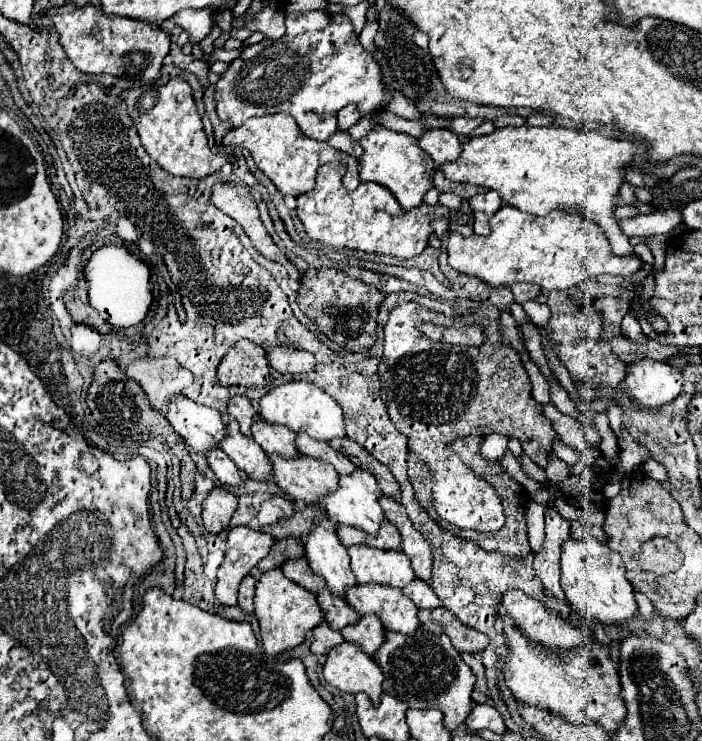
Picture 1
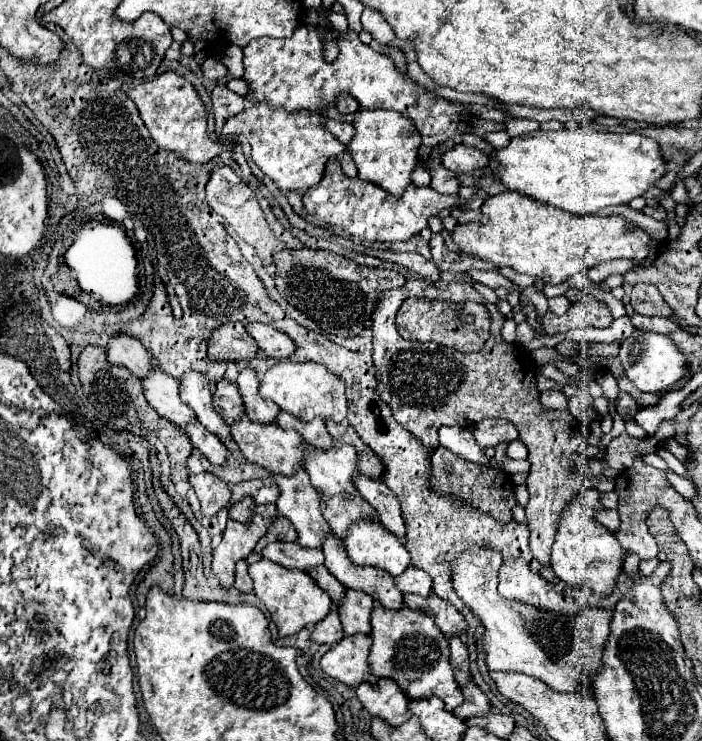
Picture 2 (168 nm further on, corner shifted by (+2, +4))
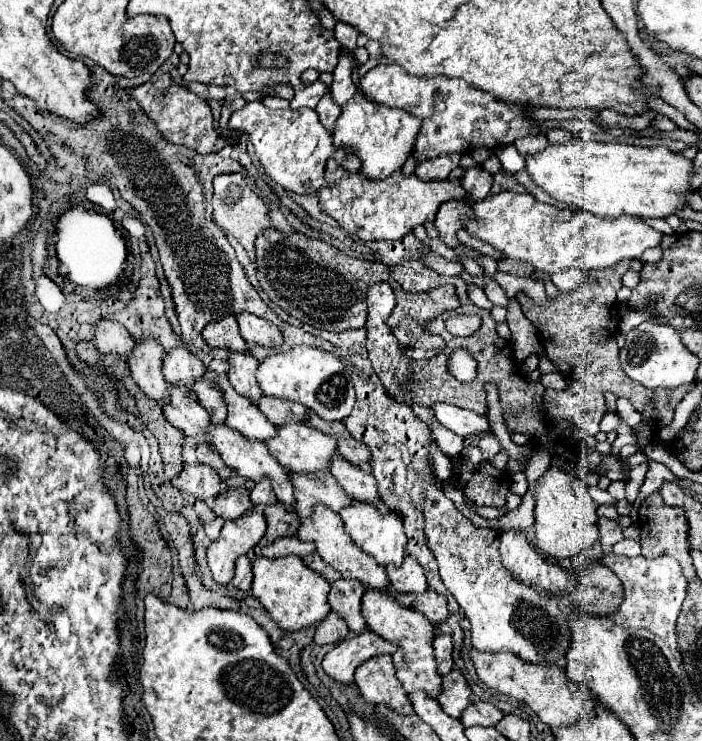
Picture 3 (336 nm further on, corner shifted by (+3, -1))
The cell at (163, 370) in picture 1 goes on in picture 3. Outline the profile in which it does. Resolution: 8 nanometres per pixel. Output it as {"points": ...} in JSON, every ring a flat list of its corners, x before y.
{"points":[[111,319,97,321,93,343,99,351,117,353,123,359,127,359,127,355,131,353,131,347,135,345,133,337,127,333,127,329,121,323,115,323]]}

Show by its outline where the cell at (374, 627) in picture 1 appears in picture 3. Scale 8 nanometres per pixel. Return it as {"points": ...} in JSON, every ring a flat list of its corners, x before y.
{"points":[[337,579,331,583,329,591,329,605,331,609,339,611,343,619,347,621,347,627,353,633,361,633,365,629,365,619,361,615,361,597,363,597,363,583,357,579]]}

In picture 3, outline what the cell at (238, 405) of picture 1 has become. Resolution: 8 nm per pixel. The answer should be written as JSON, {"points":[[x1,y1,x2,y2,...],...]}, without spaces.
{"points":[[199,379,197,383,193,383,193,391,199,403,207,409,211,421,223,423,227,417,227,405,223,403,223,393,217,387,213,387,207,379]]}

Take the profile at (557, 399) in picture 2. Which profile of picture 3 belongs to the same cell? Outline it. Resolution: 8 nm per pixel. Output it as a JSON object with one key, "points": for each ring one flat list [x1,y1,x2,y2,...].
{"points":[[553,371,553,373,541,373,541,385,545,389,565,389,567,387,567,377,559,371]]}

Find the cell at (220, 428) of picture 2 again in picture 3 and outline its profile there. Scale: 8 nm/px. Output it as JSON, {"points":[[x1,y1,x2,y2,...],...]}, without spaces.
{"points":[[175,347,163,355,163,375,167,383,183,383,191,389,191,383,201,379,205,365,191,351]]}

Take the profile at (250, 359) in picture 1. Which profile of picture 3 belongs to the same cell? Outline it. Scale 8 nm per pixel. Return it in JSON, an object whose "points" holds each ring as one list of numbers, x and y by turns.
{"points":[[233,315,207,323,207,327,203,327,201,335,211,347,227,347,231,351,247,351,247,343,239,335,237,319]]}

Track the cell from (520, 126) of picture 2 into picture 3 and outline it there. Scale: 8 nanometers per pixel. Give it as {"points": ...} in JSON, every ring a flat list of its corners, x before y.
{"points":[[535,135,535,137,525,137,517,141,517,151,527,157,527,155,535,155,539,151,543,151,547,147,547,137,545,135]]}

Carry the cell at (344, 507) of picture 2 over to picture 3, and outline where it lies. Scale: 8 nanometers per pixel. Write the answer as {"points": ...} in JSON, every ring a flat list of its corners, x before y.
{"points":[[315,471,309,475,297,475,297,473,289,473,289,475,295,487,293,509,301,519,311,515,313,505,317,503,327,505,333,511,339,511,341,507,347,507,353,503,353,499,345,495,339,483,335,483,335,477,331,477,329,471]]}

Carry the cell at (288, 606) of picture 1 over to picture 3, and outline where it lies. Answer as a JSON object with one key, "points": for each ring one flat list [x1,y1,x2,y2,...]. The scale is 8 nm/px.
{"points":[[297,555,287,557,259,557,253,561,253,595,259,599,259,603,265,607,265,611,273,617,273,621,283,631,297,631,309,625,315,625,327,617,331,611,327,603,329,595,329,583,323,579,323,575,315,573,313,569,307,569,303,559]]}

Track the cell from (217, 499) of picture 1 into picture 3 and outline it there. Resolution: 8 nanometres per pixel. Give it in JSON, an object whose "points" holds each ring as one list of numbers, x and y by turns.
{"points":[[185,465,183,471,171,479,171,483,179,489,179,491,187,491,193,497,201,499,201,501,213,501,215,495,219,495,221,491,221,479,215,473,215,469,211,469,209,465]]}

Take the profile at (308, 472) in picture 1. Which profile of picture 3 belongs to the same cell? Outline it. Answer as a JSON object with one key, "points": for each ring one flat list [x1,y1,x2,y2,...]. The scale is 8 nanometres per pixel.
{"points":[[219,375,213,379,215,387,225,397,229,415,227,415,227,425,235,427,239,433,247,437,255,437,259,441,271,439,271,435,277,435,277,429,273,423,267,421,267,417,243,395,237,395,237,391,231,387,227,375]]}

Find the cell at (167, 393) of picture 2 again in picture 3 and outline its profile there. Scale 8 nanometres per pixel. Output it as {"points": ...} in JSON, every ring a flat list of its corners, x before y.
{"points":[[155,339,137,341,131,355,127,357,131,377,143,389,143,393,155,399,157,403,163,403,169,397,167,381,163,379,161,373,161,363,163,363,161,357,163,357,163,347]]}

